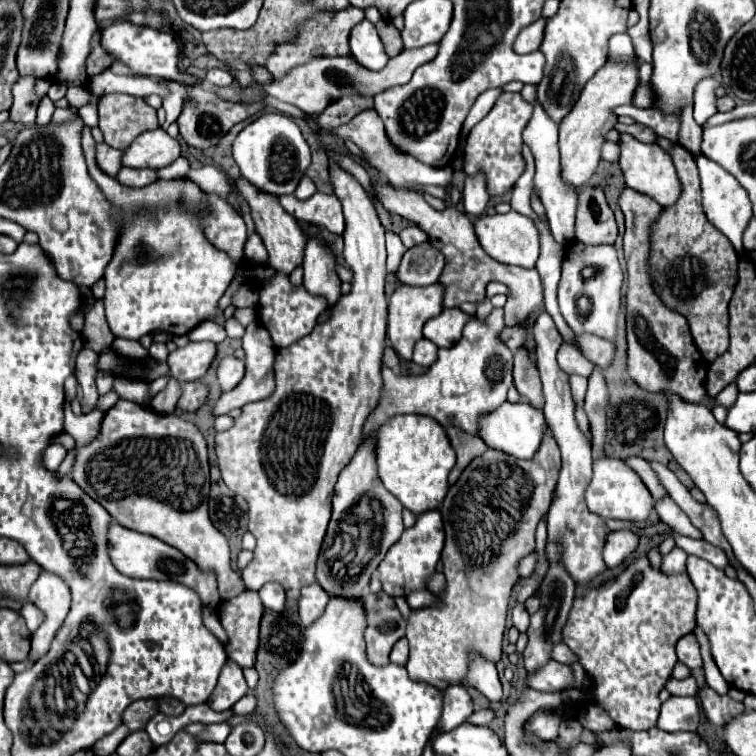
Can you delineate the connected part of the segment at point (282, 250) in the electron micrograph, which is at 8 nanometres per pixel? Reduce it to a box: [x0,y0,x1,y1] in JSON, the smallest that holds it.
[235,177,305,273]

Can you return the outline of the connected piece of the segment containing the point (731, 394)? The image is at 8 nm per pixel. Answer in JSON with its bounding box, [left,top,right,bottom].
[713,383,739,407]

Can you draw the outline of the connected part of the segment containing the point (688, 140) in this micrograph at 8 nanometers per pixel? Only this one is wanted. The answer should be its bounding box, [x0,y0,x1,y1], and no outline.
[679,104,702,154]

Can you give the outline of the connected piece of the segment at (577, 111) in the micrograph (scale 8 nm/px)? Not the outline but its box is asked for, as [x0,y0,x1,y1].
[559,61,641,187]

